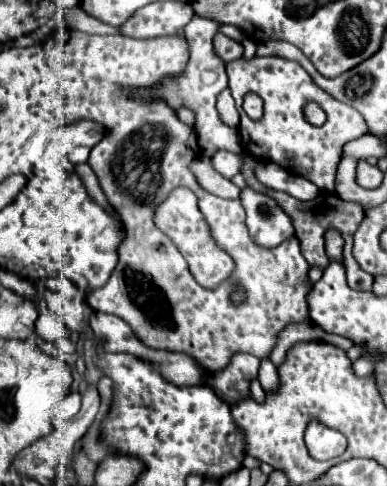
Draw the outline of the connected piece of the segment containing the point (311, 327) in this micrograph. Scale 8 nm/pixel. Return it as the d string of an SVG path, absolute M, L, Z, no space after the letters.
M306 319L304 323L290 323L288 327L284 327L284 331L280 331L280 335L276 335L276 347L272 349L270 361L278 367L284 361L290 345L294 345L296 341L326 341L342 349L350 349L354 345L352 339L328 333L322 327L316 327L316 323L312 323L310 319Z

